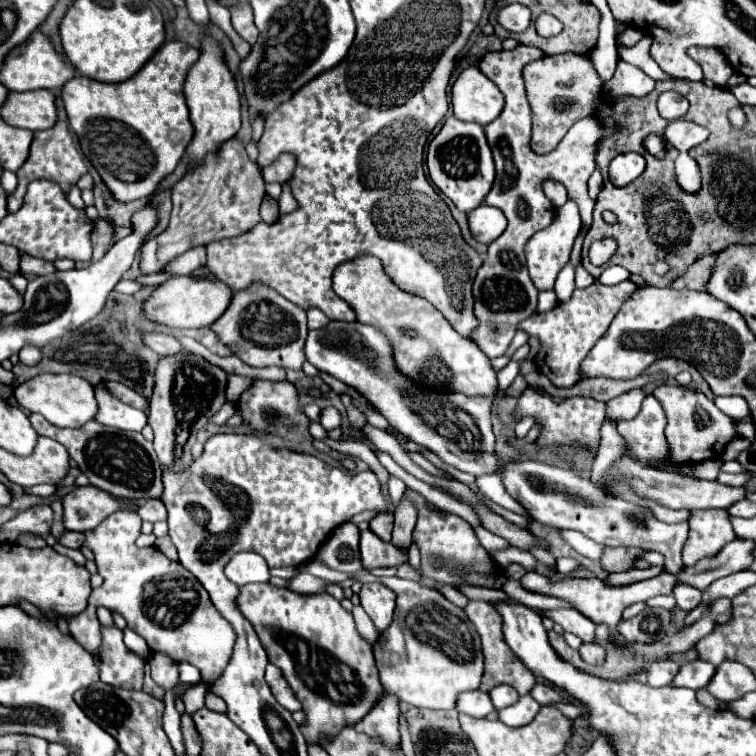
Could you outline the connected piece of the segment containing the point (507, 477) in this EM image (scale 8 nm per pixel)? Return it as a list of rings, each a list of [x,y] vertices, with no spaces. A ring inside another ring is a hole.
[[[525,462],[525,464],[509,464],[503,472],[503,484],[507,492],[529,512],[529,516],[541,524],[549,524],[555,528],[571,528],[579,530],[585,536],[601,542],[605,546],[623,546],[623,548],[643,548],[655,550],[665,556],[667,572],[679,572],[681,564],[681,548],[685,544],[689,524],[665,524],[651,516],[651,512],[633,506],[625,500],[613,498],[599,490],[591,480],[579,478],[573,472],[553,468],[541,462]]]

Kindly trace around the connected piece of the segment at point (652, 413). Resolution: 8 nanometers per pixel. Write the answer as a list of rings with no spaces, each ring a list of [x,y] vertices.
[[[647,394],[641,412],[633,420],[619,422],[617,430],[627,440],[633,454],[637,454],[641,464],[655,464],[663,462],[663,458],[669,454],[663,434],[665,426],[667,416],[663,406],[653,398],[653,394]]]

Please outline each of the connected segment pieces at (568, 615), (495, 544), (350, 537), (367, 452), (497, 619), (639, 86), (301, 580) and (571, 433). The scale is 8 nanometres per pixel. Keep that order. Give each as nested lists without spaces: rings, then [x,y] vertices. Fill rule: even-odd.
[[[559,608],[559,610],[541,610],[539,612],[543,618],[551,618],[553,622],[557,622],[559,626],[563,626],[565,632],[573,632],[575,636],[579,636],[583,642],[593,642],[595,638],[595,624],[585,618],[583,614],[579,614],[573,608]]]
[[[471,526],[471,528],[475,530],[475,536],[481,540],[481,544],[483,544],[485,550],[503,550],[503,548],[509,546],[507,540],[501,540],[499,536],[491,534],[491,532],[485,530],[483,526]]]
[[[351,522],[339,526],[317,558],[339,572],[353,574],[365,570],[363,562],[359,560],[359,528]]]
[[[326,438],[323,440],[327,445],[329,445],[332,449],[339,451],[347,456],[360,459],[364,461],[369,468],[376,474],[379,482],[381,482],[383,495],[387,500],[389,500],[389,513],[393,514],[393,503],[391,502],[390,495],[388,492],[388,479],[389,473],[385,468],[381,465],[378,458],[375,454],[367,447],[366,444],[359,442],[351,442],[344,440],[333,440],[331,438]]]
[[[469,602],[469,606],[465,608],[465,614],[469,616],[469,620],[475,624],[475,628],[481,634],[481,642],[483,642],[483,656],[485,656],[485,674],[481,680],[481,690],[489,692],[491,688],[499,686],[499,684],[509,684],[513,686],[521,696],[529,694],[531,688],[537,684],[535,674],[525,668],[523,664],[511,664],[511,648],[505,644],[503,634],[501,634],[501,616],[495,612],[495,608],[491,606],[491,602]]]
[[[621,60],[617,64],[617,70],[609,82],[605,82],[603,94],[609,100],[617,100],[623,96],[633,96],[633,98],[643,98],[655,88],[655,80],[649,78],[641,68],[627,64]]]
[[[299,572],[299,574],[295,574],[291,580],[289,580],[289,590],[295,590],[295,592],[299,592],[299,594],[321,594],[321,592],[325,592],[325,588],[327,588],[327,580],[321,580],[321,578],[315,578],[315,576],[311,576],[311,574],[307,574],[307,572]]]
[[[527,388],[521,398],[517,400],[517,406],[513,410],[513,418],[515,420],[523,420],[525,416],[531,416],[535,420],[535,424],[541,426],[537,444],[539,446],[549,446],[549,444],[581,444],[587,448],[589,456],[595,458],[597,456],[597,448],[599,448],[599,440],[601,440],[601,426],[605,422],[606,403],[598,402],[593,398],[575,396],[565,398],[563,402],[553,402],[549,396],[541,396],[537,394],[537,390]]]

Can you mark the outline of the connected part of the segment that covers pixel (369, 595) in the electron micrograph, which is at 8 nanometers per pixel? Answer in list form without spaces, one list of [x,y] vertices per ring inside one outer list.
[[[373,582],[373,584],[365,584],[361,588],[359,598],[361,598],[361,606],[365,608],[365,612],[373,620],[373,624],[379,630],[385,630],[393,620],[395,592],[391,588],[387,588],[385,584]]]

